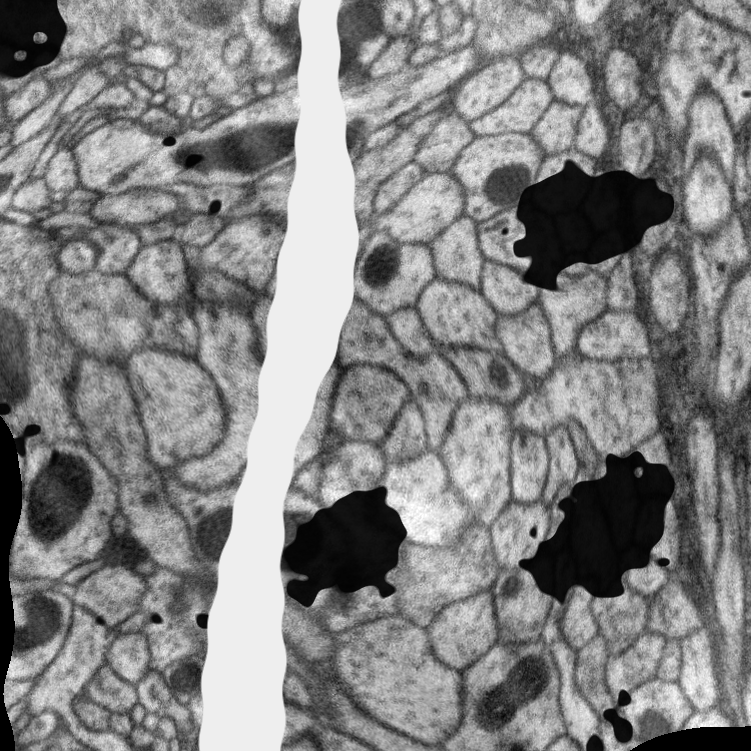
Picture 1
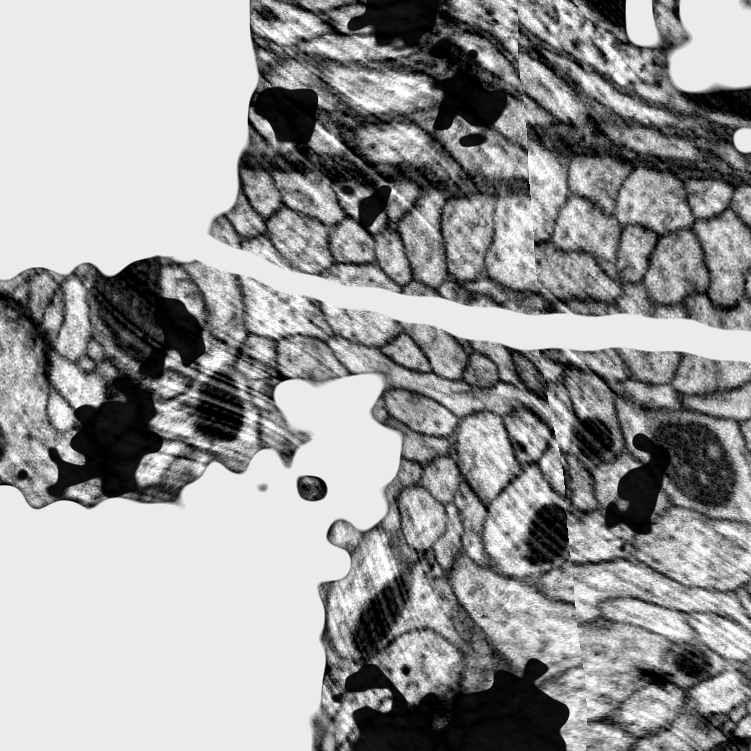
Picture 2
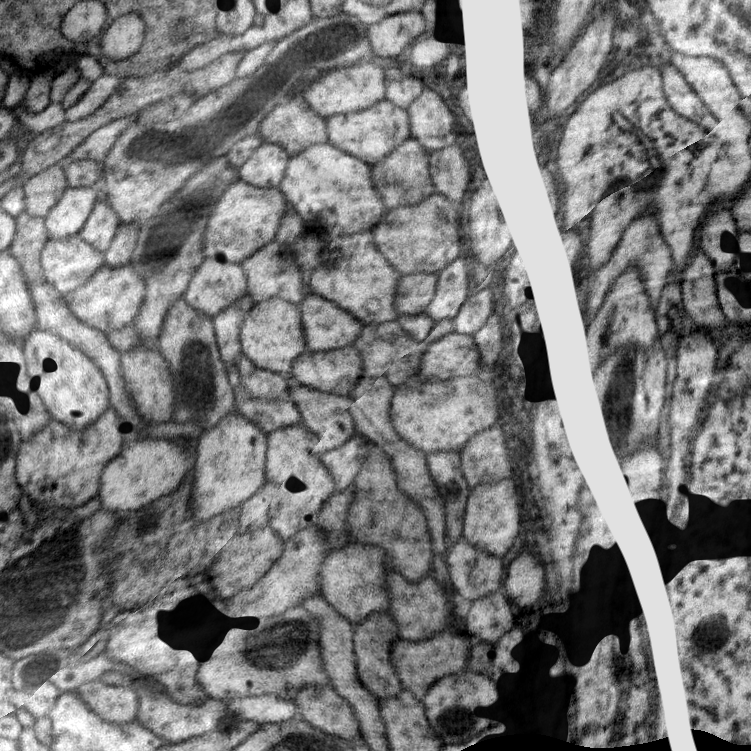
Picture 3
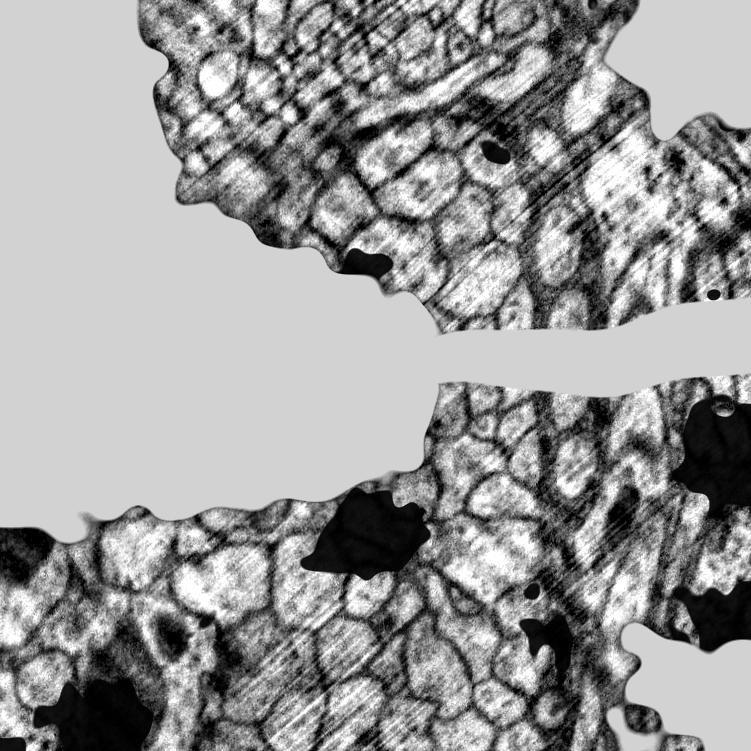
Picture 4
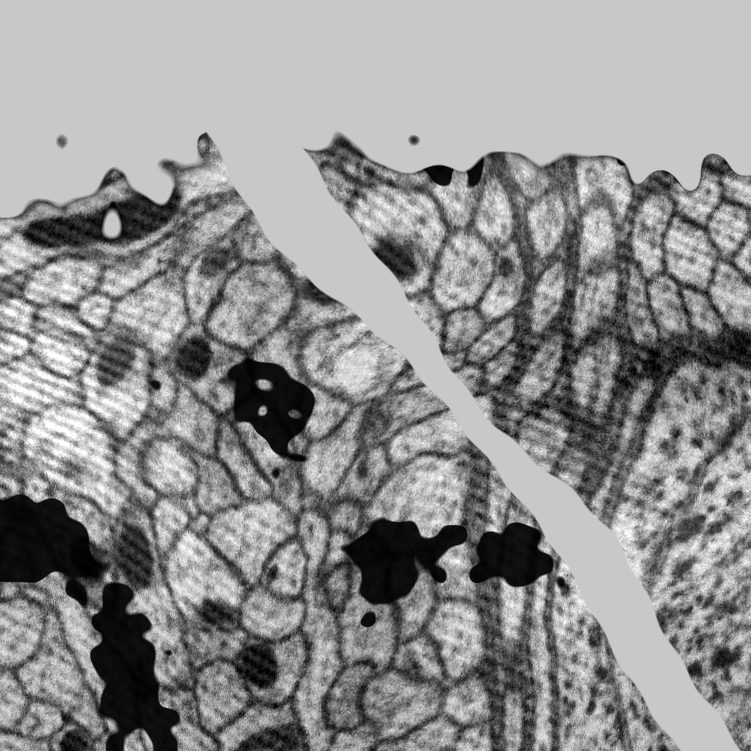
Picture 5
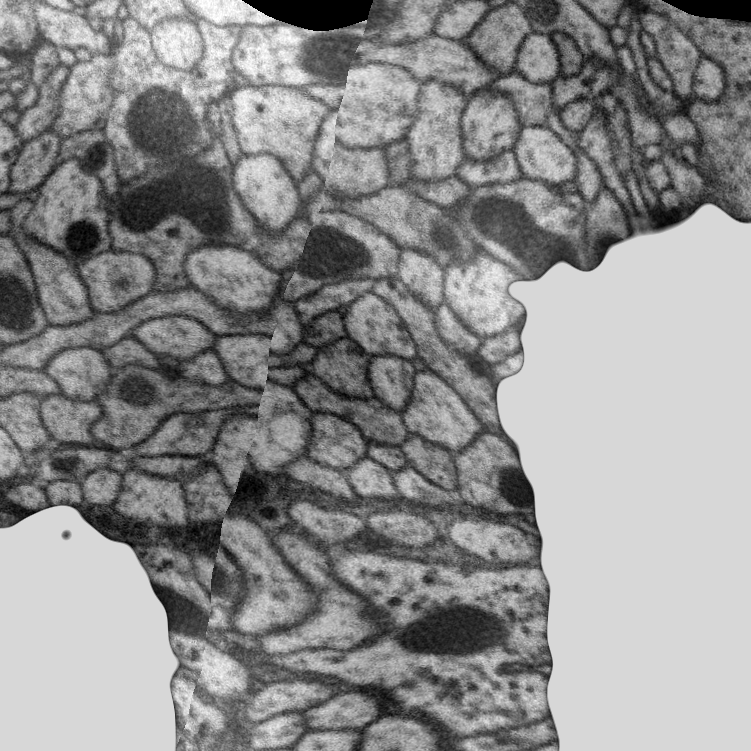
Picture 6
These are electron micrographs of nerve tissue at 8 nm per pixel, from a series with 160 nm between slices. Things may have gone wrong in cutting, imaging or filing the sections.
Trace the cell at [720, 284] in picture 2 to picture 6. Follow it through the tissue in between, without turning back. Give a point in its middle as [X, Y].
[17, 416]

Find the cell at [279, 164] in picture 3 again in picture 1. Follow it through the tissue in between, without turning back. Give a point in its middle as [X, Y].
[394, 188]

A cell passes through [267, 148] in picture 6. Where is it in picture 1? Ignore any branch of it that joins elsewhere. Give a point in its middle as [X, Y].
[233, 362]

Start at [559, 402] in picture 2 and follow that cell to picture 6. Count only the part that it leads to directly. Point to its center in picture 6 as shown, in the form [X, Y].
[173, 337]

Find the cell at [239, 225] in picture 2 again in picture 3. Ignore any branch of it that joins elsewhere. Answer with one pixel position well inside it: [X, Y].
[406, 178]

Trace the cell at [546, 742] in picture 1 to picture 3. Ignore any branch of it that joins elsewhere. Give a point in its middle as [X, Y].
[270, 659]

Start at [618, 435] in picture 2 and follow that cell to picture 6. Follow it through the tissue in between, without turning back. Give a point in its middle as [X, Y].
[62, 298]

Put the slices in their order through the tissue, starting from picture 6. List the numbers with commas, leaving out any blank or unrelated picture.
6, 3, 4, 1, 5, 2

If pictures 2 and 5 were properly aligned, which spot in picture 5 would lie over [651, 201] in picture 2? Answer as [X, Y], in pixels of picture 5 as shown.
[465, 648]

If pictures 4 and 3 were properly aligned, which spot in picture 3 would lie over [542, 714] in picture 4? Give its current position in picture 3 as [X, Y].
[518, 586]

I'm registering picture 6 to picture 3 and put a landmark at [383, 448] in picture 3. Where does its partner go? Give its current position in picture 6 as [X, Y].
[218, 418]

